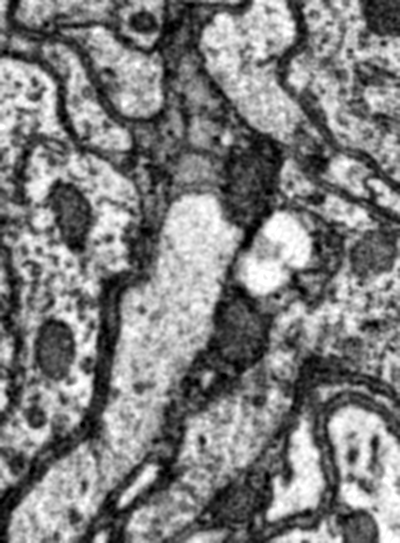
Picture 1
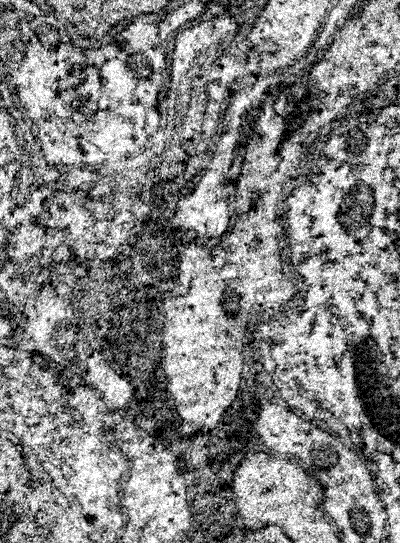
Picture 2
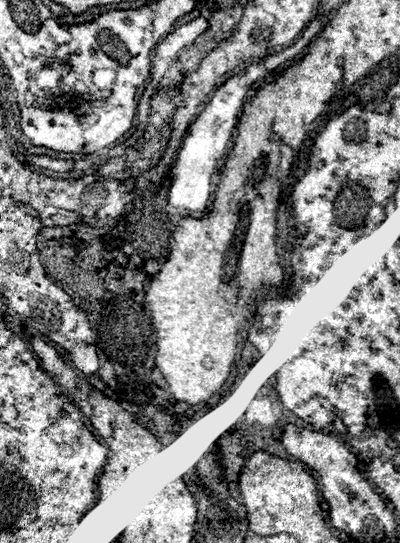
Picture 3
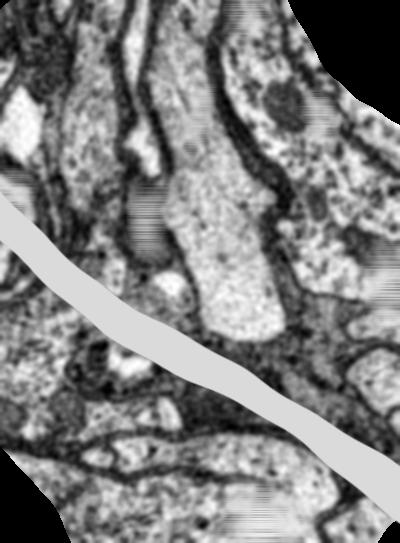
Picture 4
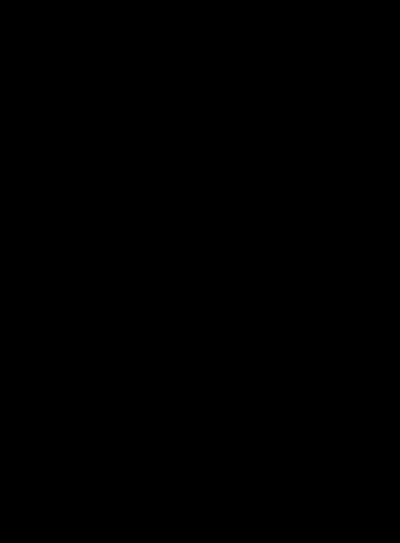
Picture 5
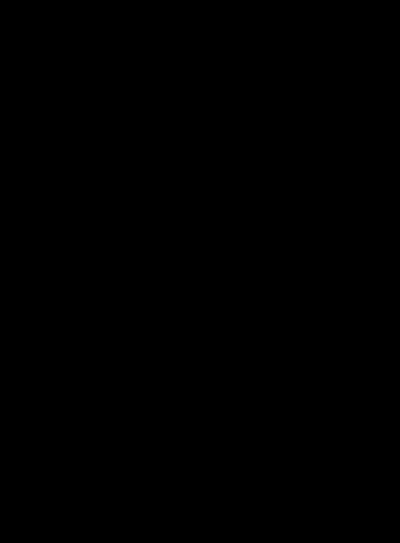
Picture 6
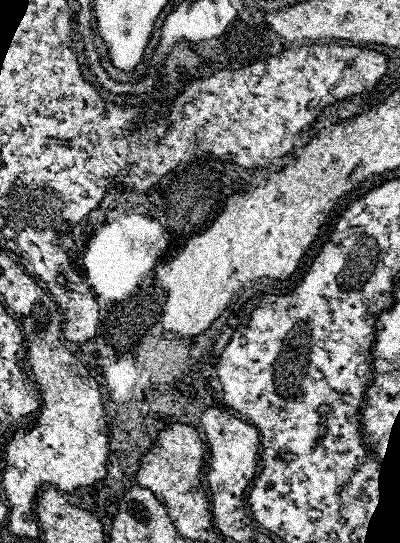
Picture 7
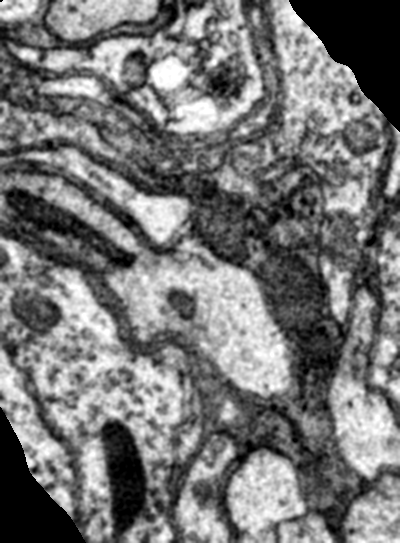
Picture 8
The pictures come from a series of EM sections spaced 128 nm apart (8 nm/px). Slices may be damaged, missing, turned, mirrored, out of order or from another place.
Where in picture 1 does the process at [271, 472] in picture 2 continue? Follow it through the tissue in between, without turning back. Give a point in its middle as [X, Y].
[132, 79]

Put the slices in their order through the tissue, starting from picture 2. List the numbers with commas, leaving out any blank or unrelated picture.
2, 8, 3, 4, 1, 7

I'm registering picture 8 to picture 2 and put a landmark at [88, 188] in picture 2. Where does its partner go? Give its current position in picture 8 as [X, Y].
[250, 142]

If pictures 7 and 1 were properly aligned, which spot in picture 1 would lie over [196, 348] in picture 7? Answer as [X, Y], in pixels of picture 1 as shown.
[171, 200]

